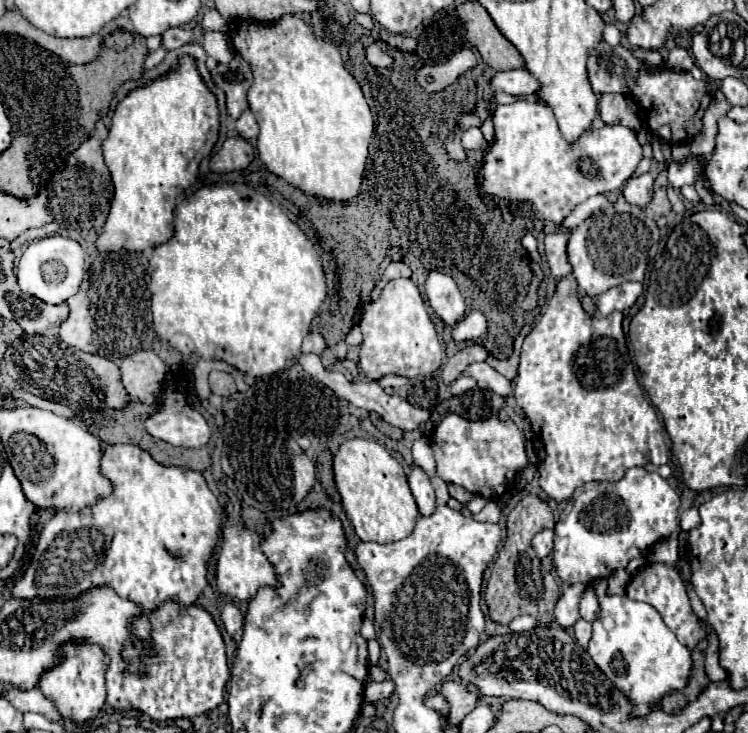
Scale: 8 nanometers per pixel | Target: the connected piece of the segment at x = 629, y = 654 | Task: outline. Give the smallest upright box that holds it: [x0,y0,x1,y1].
[588,580,692,716]

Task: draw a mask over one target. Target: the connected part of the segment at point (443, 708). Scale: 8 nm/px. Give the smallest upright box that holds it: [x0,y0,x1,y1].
[426,692,448,716]

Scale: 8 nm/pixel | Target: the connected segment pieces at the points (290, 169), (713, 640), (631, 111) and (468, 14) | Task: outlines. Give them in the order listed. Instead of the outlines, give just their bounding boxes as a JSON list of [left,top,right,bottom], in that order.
[[230,16,374,202],[704,632,728,682],[599,94,642,131],[456,2,524,70]]

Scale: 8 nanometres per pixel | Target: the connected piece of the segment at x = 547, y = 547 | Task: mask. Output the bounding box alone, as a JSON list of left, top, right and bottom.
[530,530,554,558]

